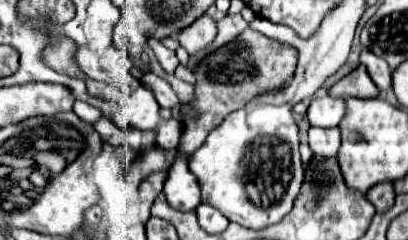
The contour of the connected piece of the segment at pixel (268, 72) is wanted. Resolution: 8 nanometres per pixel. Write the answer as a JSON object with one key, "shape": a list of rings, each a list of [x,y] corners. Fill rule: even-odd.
{"shape":[[[245,30],[231,44],[207,56],[195,68],[197,86],[195,86],[195,100],[191,102],[191,106],[199,110],[201,116],[197,120],[183,122],[183,136],[179,142],[181,152],[185,150],[183,154],[191,156],[205,142],[209,132],[215,130],[225,120],[227,114],[243,108],[251,98],[255,98],[257,94],[263,94],[265,90],[281,88],[285,80],[293,76],[297,58],[299,58],[297,48],[269,40],[255,30]]]}

